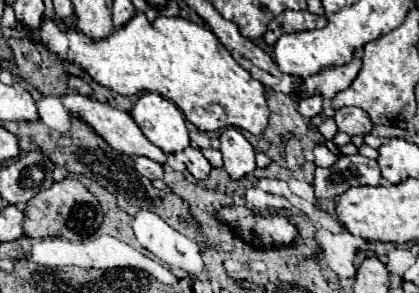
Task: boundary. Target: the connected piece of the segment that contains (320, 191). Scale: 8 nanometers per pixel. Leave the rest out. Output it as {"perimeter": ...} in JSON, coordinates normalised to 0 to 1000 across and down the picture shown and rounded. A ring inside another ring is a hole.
{"perimeter":[[[866,529],[809,536],[785,577],[757,570],[747,604],[747,652],[757,706],[795,734],[795,686],[833,638],[852,631],[905,631],[909,584],[900,549]]]}

